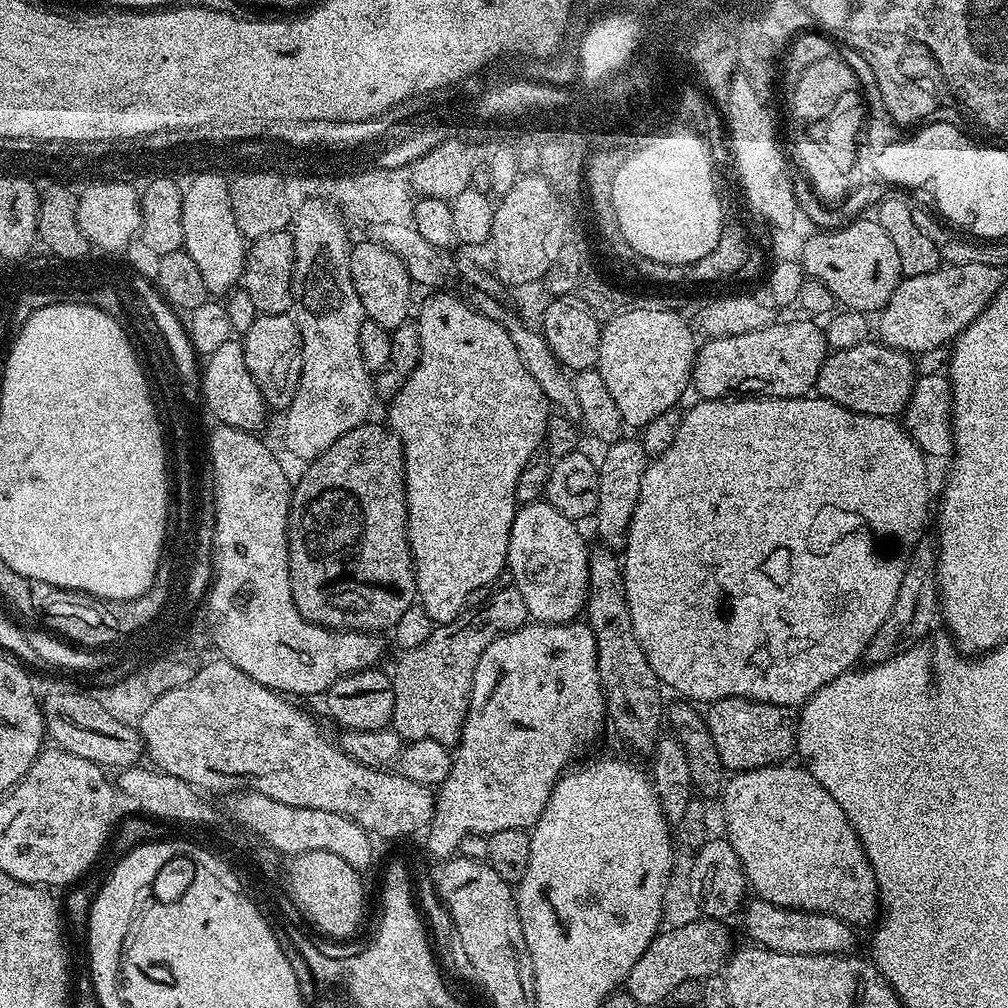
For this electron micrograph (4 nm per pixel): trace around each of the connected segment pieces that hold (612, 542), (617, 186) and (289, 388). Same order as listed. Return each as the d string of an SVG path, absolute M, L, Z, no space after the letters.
M621 438L616 444L603 449L604 457L598 460L598 506L594 513L596 532L601 536L603 547L609 550L623 550L628 545L628 527L634 510L640 501L644 481L644 470L650 460L639 439Z
M657 131L657 138L651 142L646 142L644 153L630 157L628 164L622 166L622 178L618 178L618 182L614 184L612 201L614 202L614 211L618 218L618 226L625 238L625 242L627 242L638 255L656 261L656 263L692 264L696 259L700 259L704 255L710 254L712 248L718 245L726 221L724 208L720 205L720 192L716 189L716 176L712 173L712 156L708 153L708 148L704 145L703 138L695 136L692 132Z
M288 314L257 315L248 332L243 333L242 343L246 366L269 409L286 410L294 402L302 374L302 338L295 319Z

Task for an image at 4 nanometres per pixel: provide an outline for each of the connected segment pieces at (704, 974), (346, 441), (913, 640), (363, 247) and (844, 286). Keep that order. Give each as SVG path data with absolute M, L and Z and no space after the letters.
M699 918L669 933L656 935L646 954L634 962L626 981L627 995L636 999L637 1005L660 1004L671 997L673 990L687 980L703 981L715 976L727 965L733 951L732 936L719 920Z
M365 422L354 430L342 434L330 450L326 450L307 465L308 469L300 476L300 481L295 481L292 489L292 504L288 508L288 569L290 570L290 590L294 598L294 606L298 608L298 614L302 614L304 620L312 624L321 624L323 628L347 630L349 632L383 633L391 630L402 618L405 610L417 603L416 595L416 567L412 561L412 551L408 541L408 503L406 502L406 490L404 489L404 447L402 442L391 428L383 423L372 424Z
M931 539L919 540L912 552L906 574L902 574L902 586L898 586L898 598L894 598L894 607L886 614L886 622L878 626L878 634L870 642L866 653L869 665L881 664L894 658L907 648L919 644L933 631L932 623L938 620L938 548Z
M372 238L362 241L361 244L353 243L350 254L350 278L354 282L354 290L364 307L367 319L378 322L389 330L402 326L404 321L409 319L408 307L412 304L414 285L404 260L398 258L398 254L376 243Z
M856 218L852 221L853 224L848 222L835 230L820 230L809 236L798 260L805 273L824 283L845 309L876 314L887 306L901 282L898 250L894 250L894 242L890 242L886 230L882 230L875 219Z

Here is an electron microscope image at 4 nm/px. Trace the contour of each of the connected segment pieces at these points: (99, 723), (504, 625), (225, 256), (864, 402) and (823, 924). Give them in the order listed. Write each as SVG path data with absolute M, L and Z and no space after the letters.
M52 690L47 694L49 696L42 700L44 726L55 747L65 748L70 754L78 754L78 758L86 758L105 770L131 768L140 760L139 756L144 752L144 741L141 740L139 731L131 723L108 714L92 694L84 690Z
M497 587L489 600L481 602L477 608L469 607L454 617L449 624L433 627L430 638L422 642L422 646L407 649L404 656L396 664L396 672L391 673L392 689L394 690L394 710L392 711L391 727L395 728L401 740L433 740L439 744L455 745L464 730L464 720L468 717L468 703L472 697L474 670L478 666L478 658L498 637L513 632L529 623L530 617L526 610L526 602L522 602L522 594L516 587Z
M197 171L186 184L182 198L183 251L194 258L194 266L202 273L209 293L227 293L241 283L246 259L246 241L234 222L234 210L230 206L228 181L219 171Z
M867 340L846 350L831 351L819 371L815 391L852 412L893 417L908 404L915 381L915 363L907 353Z
M751 899L743 909L744 928L757 945L773 952L792 954L834 953L845 955L855 948L853 927L836 916L821 912L804 912L800 909L782 908L765 900Z

